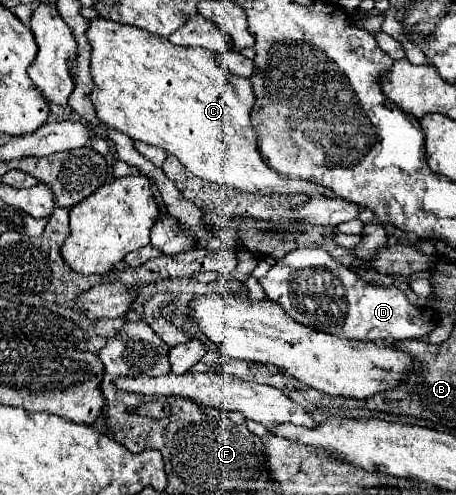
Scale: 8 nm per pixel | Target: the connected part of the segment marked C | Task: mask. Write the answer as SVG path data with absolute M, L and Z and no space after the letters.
M91 20L87 38L93 46L91 52L91 76L95 88L91 92L91 102L95 104L97 118L127 134L131 140L139 140L157 148L163 148L167 154L179 158L179 162L193 172L195 176L227 184L243 192L267 196L267 194L307 194L323 196L327 190L319 184L305 182L299 178L285 178L273 172L259 156L257 150L257 132L251 124L251 110L255 104L253 88L249 78L239 78L223 68L223 62L215 52L203 48L183 48L171 44L167 38L159 38L151 32L143 32L135 26L117 24L113 20Z

